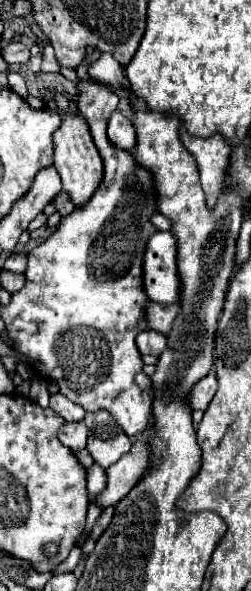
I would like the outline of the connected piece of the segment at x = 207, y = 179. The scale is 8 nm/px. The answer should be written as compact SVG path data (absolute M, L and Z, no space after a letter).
M182 131L182 141L198 163L202 189L206 193L208 205L212 207L216 203L216 199L220 197L220 191L224 189L230 149L220 135L214 135L210 139L198 139L198 137L192 137L186 131Z

